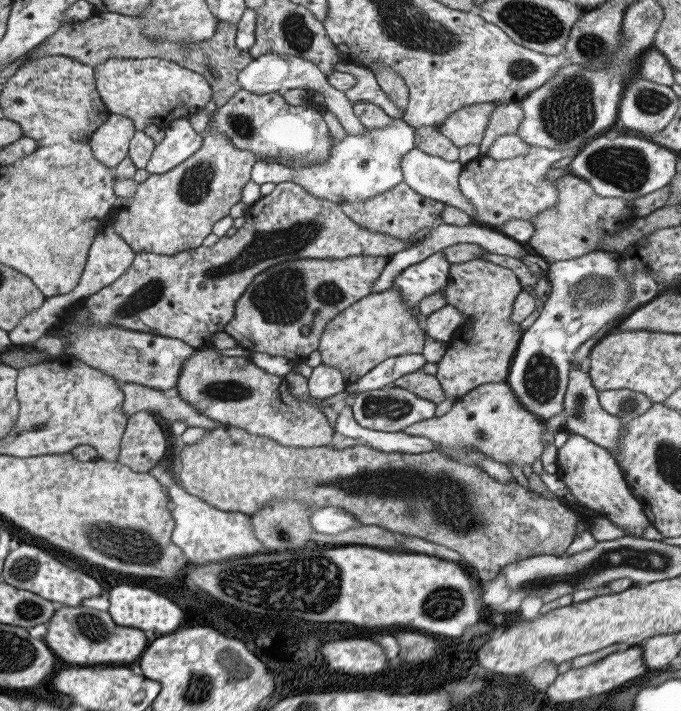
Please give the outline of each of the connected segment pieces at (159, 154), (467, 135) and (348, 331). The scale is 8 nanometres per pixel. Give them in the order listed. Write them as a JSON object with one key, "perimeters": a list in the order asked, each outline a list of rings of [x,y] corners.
{"perimeters":[[[[185,119],[172,120],[162,128],[164,137],[148,158],[145,170],[150,174],[163,174],[181,164],[195,149],[199,148],[203,135],[195,132]]],[[[477,103],[462,107],[455,112],[451,112],[437,126],[438,131],[457,148],[481,142],[484,128],[486,128],[489,120],[489,114],[495,108],[491,103]]],[[[390,287],[379,293],[369,293],[330,320],[321,334],[318,348],[320,364],[334,366],[347,384],[355,383],[374,365],[386,358],[407,354],[420,354],[424,332],[419,320],[400,299],[398,290]]]]}

